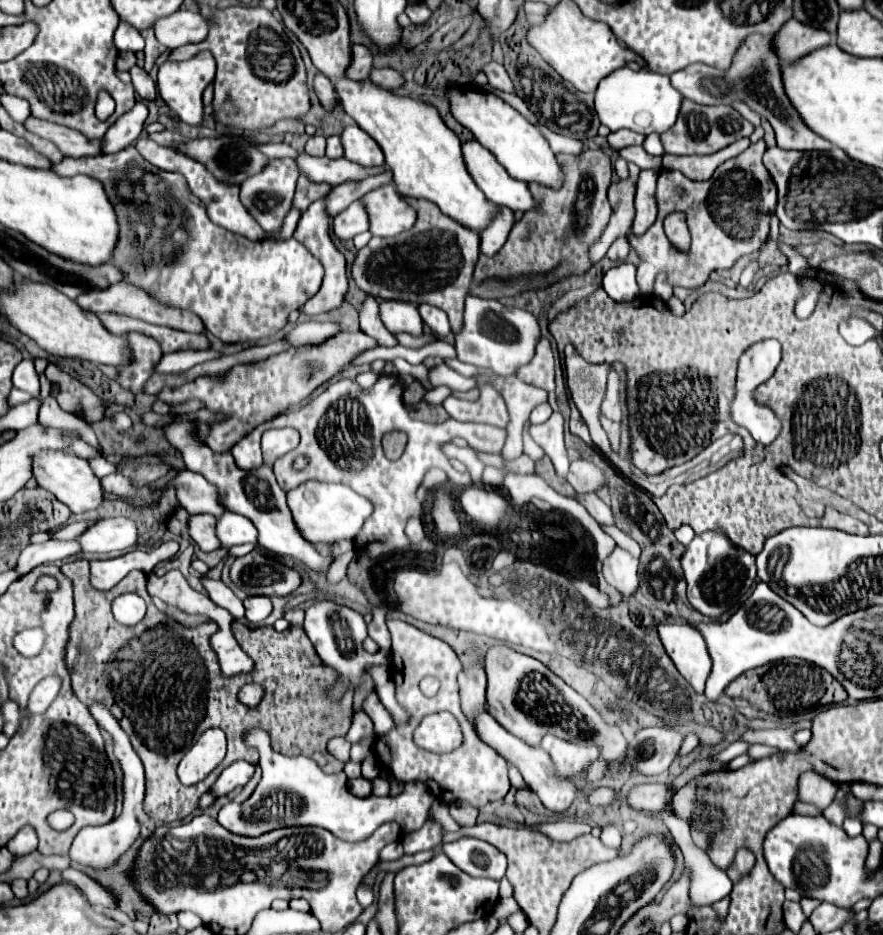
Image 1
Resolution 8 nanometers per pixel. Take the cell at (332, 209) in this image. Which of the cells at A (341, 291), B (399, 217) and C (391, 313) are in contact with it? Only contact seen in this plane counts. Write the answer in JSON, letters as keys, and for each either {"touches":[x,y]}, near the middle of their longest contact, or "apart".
{"A":{"touches":[326,210]},"B":{"touches":[374,188]},"C":"apart"}

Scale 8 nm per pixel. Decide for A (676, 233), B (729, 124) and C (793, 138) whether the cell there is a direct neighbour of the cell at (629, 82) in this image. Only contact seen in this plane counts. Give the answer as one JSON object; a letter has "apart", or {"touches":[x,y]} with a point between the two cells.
{"A":"apart","B":{"touches":[676,118]},"C":{"touches":[675,88]}}

